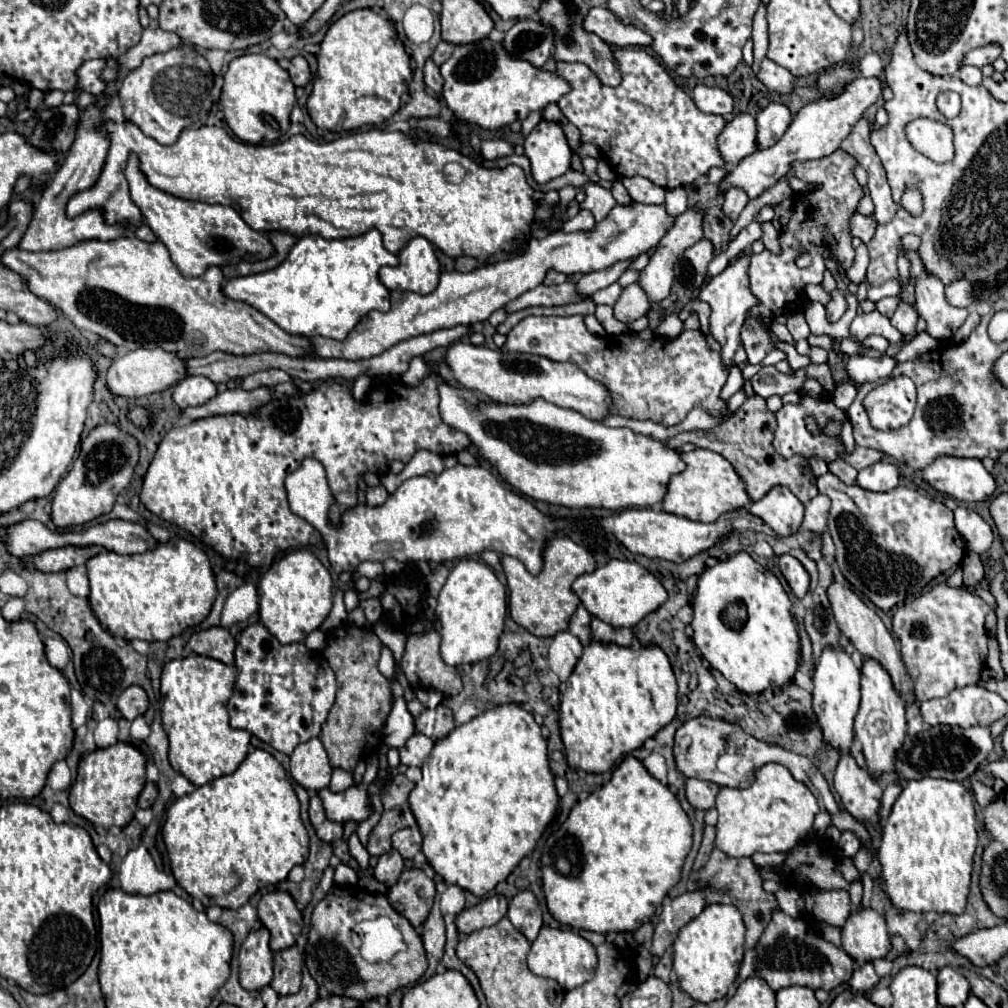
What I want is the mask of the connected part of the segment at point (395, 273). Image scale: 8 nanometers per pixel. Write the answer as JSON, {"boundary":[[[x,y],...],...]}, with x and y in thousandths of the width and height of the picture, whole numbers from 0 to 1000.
{"boundary":[[[410,235],[396,251],[394,265],[380,265],[376,277],[384,287],[400,287],[424,293],[434,285],[438,267],[432,245],[422,235]]]}

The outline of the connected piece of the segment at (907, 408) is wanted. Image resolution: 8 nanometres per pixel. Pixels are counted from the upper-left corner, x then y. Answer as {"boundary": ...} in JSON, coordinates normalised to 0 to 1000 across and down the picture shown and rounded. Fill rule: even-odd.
{"boundary":[[[886,374],[868,384],[858,396],[856,404],[862,418],[872,428],[886,428],[898,424],[908,408],[908,382],[902,374]]]}

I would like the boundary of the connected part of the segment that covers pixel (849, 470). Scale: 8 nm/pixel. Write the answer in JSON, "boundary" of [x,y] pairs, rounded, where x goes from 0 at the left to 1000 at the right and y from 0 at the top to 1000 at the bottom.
{"boundary":[[[828,457],[826,461],[822,461],[822,467],[826,471],[830,471],[838,481],[848,481],[850,479],[850,467],[844,461],[840,461],[838,457]]]}

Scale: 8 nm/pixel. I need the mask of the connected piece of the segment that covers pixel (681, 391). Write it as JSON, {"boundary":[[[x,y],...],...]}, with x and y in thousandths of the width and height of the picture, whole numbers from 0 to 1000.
{"boundary":[[[525,313],[515,318],[503,332],[503,340],[499,348],[515,348],[515,350],[531,350],[541,352],[549,358],[570,358],[584,374],[596,378],[608,396],[608,412],[630,414],[630,416],[646,416],[660,424],[676,420],[688,404],[697,404],[705,410],[719,408],[719,398],[713,396],[713,388],[719,382],[721,366],[715,366],[715,356],[711,348],[705,348],[699,340],[699,334],[693,328],[678,328],[670,336],[650,334],[646,338],[636,338],[630,330],[618,332],[598,332],[590,334],[582,328],[578,320],[578,313],[566,314],[531,314]]]}

